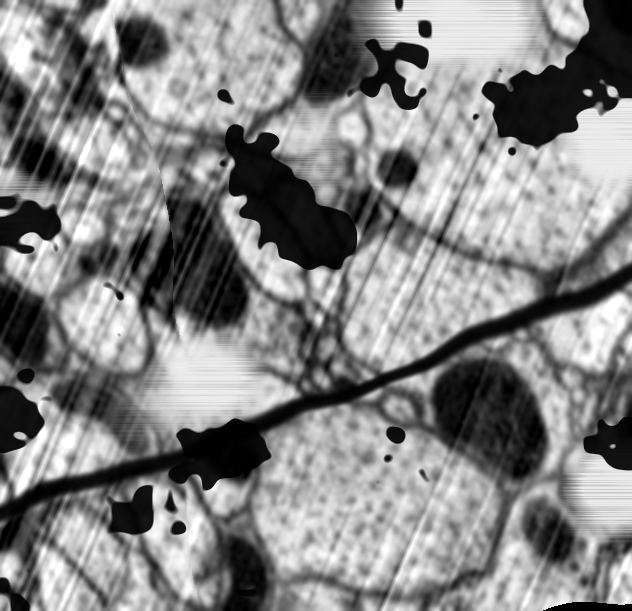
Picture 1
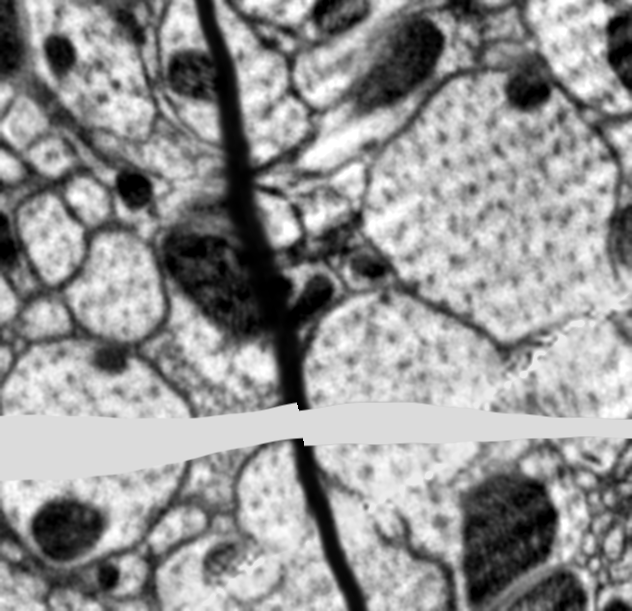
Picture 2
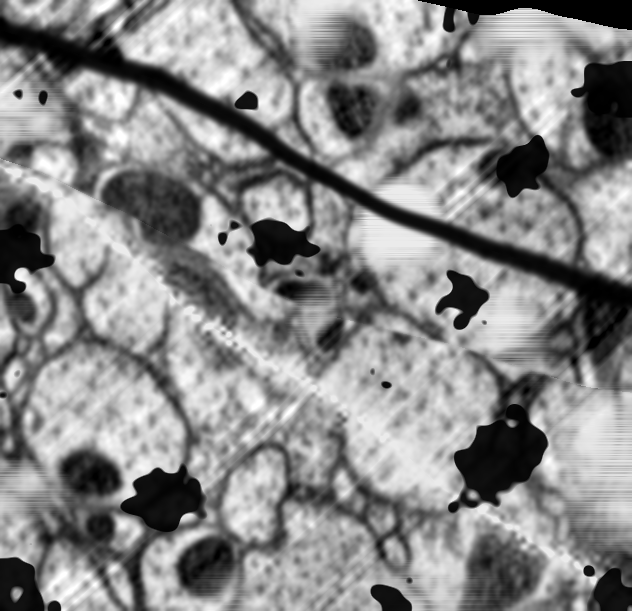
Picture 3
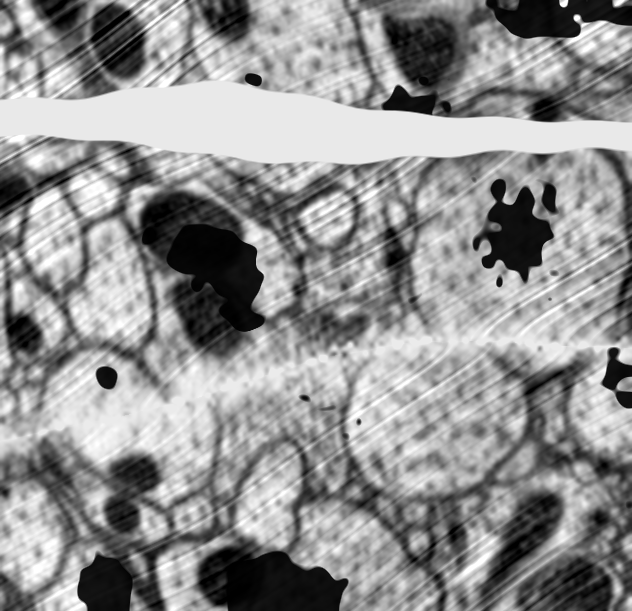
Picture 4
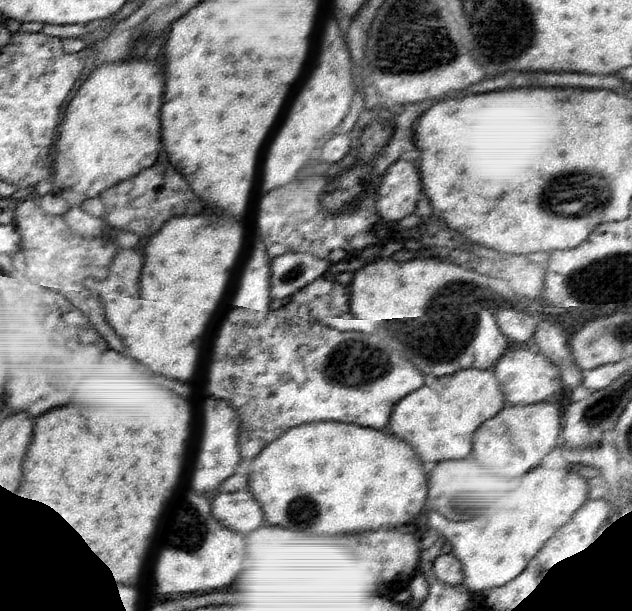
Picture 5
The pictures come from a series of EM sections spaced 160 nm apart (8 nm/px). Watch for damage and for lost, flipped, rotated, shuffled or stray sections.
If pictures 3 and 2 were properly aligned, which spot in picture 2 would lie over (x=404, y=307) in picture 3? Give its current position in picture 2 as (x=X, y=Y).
(x=418, y=298)

